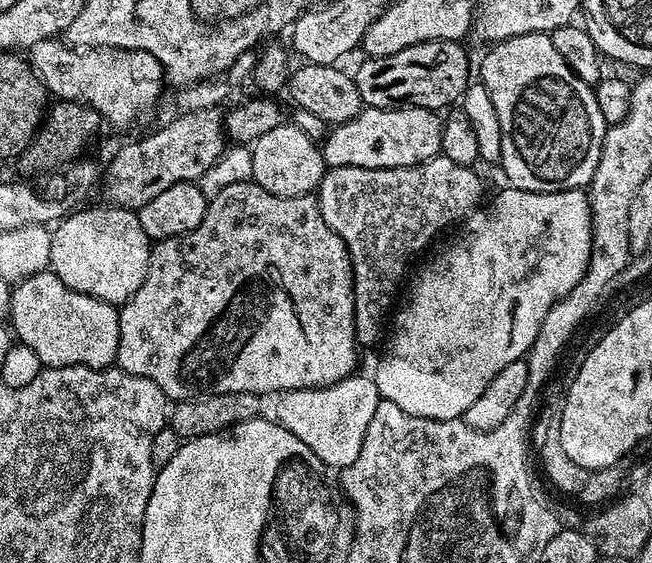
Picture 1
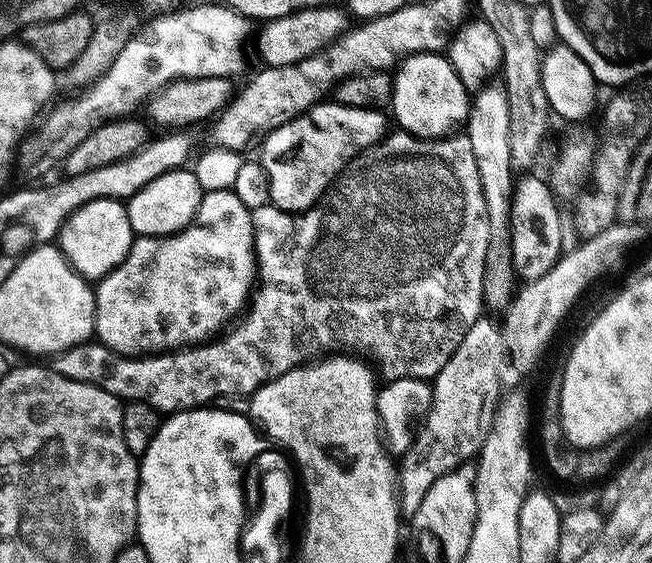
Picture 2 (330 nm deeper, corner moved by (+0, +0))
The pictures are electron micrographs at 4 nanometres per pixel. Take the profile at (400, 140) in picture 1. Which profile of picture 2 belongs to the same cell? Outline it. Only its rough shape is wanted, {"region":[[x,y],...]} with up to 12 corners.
{"region":[[321,102],[278,126],[258,155],[269,201],[313,208],[383,111]]}

